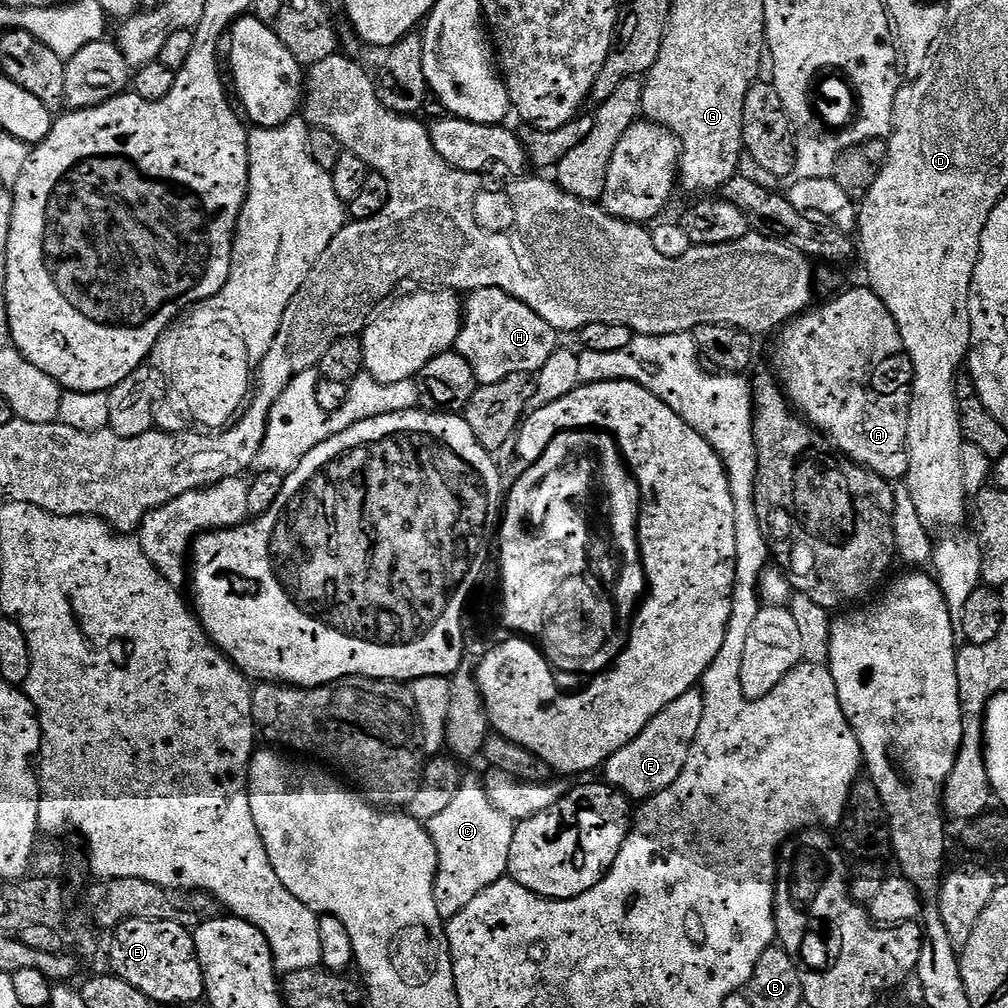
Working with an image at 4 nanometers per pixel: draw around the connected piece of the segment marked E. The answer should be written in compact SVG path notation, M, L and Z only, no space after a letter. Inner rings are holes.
M127 920L117 926L111 936L112 945L108 948L108 956L112 959L111 971L130 982L130 986L134 986L134 990L138 990L147 1000L160 1005L196 1004L205 999L204 975L196 949L196 938L189 929L178 926L178 922Z

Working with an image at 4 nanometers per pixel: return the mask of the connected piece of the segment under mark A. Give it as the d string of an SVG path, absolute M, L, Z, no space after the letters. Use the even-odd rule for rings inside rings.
M863 287L852 288L834 297L829 304L821 308L813 307L783 325L782 331L775 337L776 357L772 360L776 367L774 376L789 405L817 433L824 435L825 432L833 440L831 443L844 451L841 453L847 459L869 468L883 480L900 482L908 474L912 363L890 310L871 287Z

